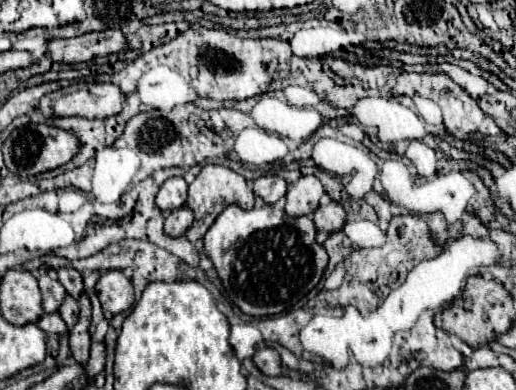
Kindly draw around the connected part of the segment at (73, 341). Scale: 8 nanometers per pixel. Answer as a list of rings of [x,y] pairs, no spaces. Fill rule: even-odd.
[[[81,295],[79,299],[79,321],[77,325],[69,331],[69,347],[73,351],[73,357],[77,363],[85,365],[89,359],[89,347],[91,347],[91,337],[89,337],[89,317],[91,317],[91,301],[89,295]]]

